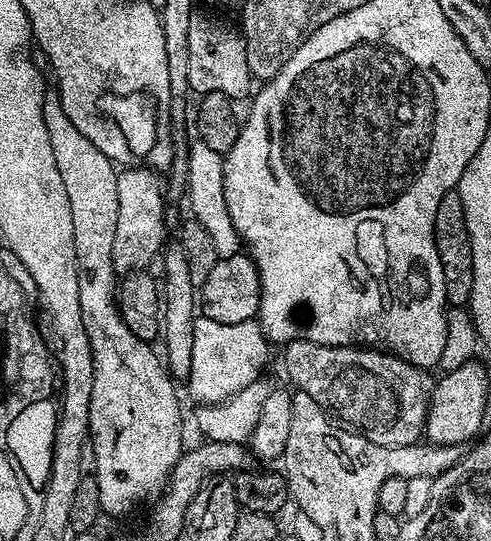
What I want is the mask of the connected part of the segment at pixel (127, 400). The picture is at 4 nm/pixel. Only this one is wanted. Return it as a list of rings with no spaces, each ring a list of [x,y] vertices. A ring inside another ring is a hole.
[[[51,88],[44,93],[43,115],[49,144],[53,144],[53,156],[57,160],[57,172],[61,172],[65,196],[69,196],[69,212],[73,212],[81,316],[91,345],[91,359],[95,362],[93,392],[89,396],[89,454],[95,457],[93,477],[101,492],[102,513],[127,514],[142,498],[154,495],[166,483],[179,455],[184,453],[183,418],[179,415],[179,398],[175,395],[177,382],[168,374],[164,359],[155,355],[156,347],[135,336],[119,314],[117,275],[113,268],[113,235],[117,232],[116,163],[110,162],[101,148],[77,132],[73,120],[69,120],[65,108],[61,108],[58,90]]]

